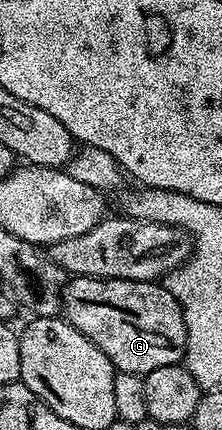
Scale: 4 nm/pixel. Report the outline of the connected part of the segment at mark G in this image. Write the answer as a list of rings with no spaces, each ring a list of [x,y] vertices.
[[[68,278],[61,315],[109,357],[116,371],[145,376],[165,365],[182,364],[187,353],[185,317],[177,297],[159,281]]]

